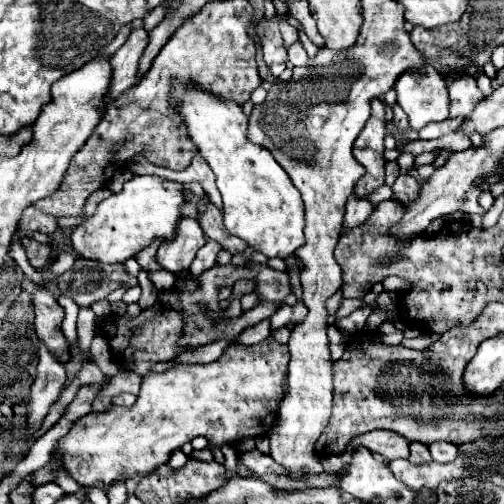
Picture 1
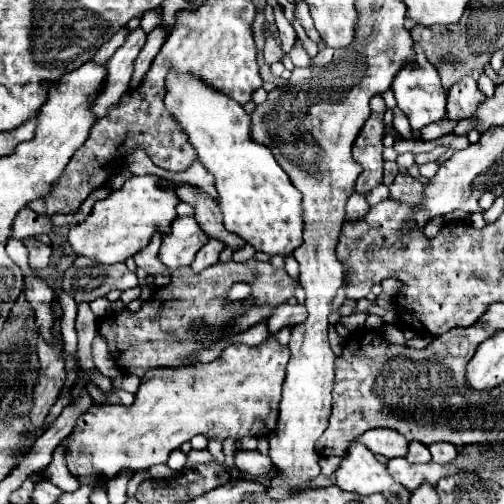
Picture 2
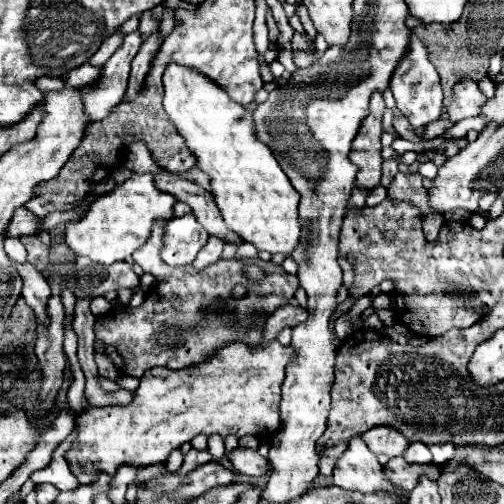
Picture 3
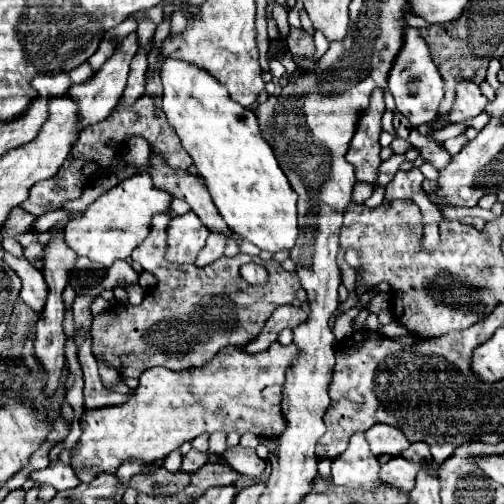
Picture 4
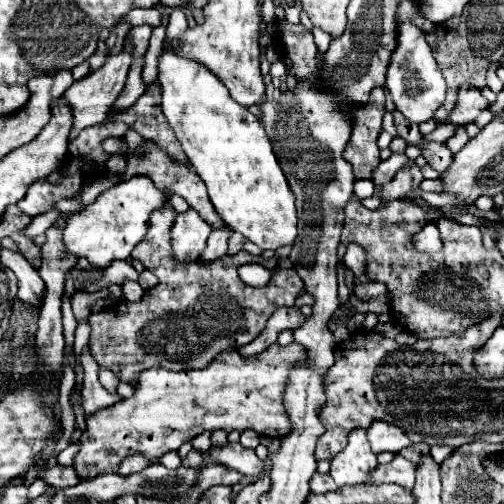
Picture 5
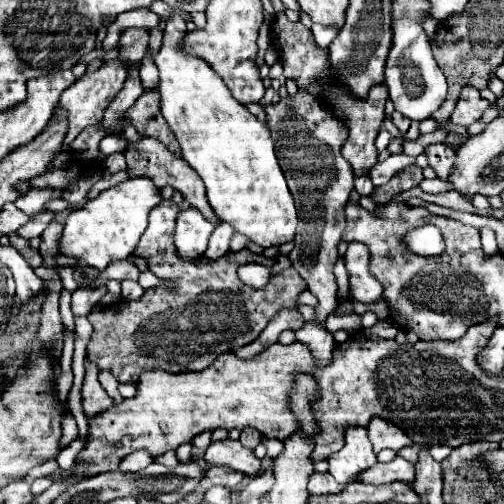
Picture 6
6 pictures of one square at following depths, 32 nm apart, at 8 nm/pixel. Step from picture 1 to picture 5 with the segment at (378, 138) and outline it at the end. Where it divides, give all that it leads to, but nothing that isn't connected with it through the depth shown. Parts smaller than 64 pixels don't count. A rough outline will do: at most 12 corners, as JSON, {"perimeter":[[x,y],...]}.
{"perimeter":[[384,88],[354,112],[344,158],[360,180],[372,180],[380,164]]}

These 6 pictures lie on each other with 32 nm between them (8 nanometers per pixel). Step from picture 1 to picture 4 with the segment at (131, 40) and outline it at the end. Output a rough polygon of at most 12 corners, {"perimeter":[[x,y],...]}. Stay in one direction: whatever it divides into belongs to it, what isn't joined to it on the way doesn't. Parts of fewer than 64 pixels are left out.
{"perimeter":[[132,32],[92,76],[70,88],[80,124],[106,120],[138,52]]}

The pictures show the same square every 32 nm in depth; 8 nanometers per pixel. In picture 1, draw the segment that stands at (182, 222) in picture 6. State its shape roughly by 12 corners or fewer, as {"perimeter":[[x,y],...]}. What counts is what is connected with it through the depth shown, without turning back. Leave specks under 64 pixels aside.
{"perimeter":[[182,218],[174,240],[156,252],[158,264],[186,272],[206,236],[196,220]]}

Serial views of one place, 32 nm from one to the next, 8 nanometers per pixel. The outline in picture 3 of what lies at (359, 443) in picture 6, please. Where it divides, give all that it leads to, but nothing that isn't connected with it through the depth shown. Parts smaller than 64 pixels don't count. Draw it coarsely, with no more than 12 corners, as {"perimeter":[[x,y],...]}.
{"perimeter":[[360,436],[334,468],[334,484],[362,494],[406,492],[384,476],[384,466]]}

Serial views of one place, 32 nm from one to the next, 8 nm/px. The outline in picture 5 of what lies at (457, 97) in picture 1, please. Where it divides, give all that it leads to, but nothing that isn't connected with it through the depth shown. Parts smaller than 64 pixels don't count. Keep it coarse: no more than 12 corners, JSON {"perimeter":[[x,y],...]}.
{"perimeter":[[472,84],[458,88],[448,122],[470,124],[488,100]]}

